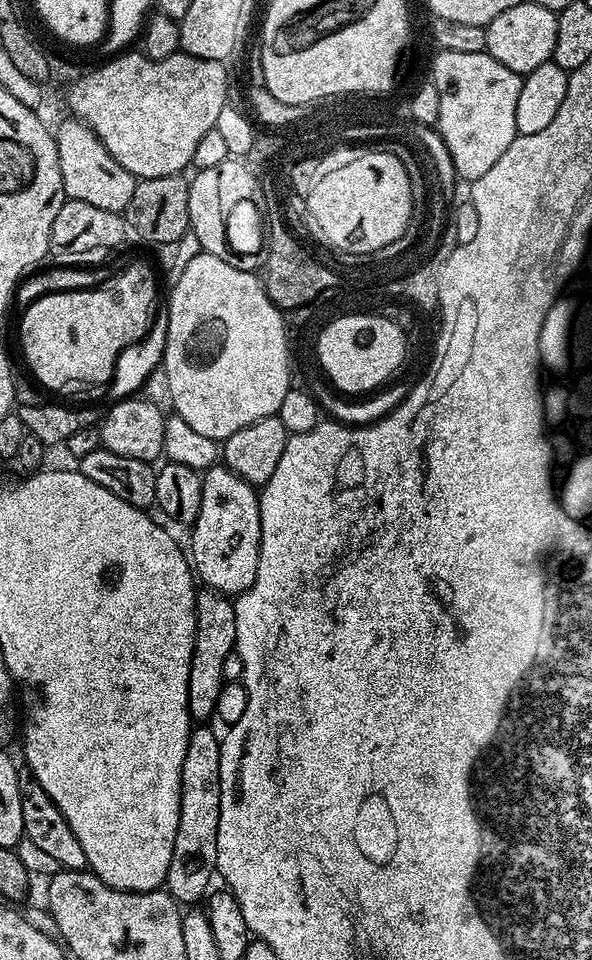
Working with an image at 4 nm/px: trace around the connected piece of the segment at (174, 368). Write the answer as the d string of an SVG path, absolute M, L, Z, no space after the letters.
M200 251L197 256L190 258L186 270L182 270L182 278L178 278L171 285L172 297L166 300L169 310L169 329L166 330L166 344L162 365L165 368L167 381L169 383L170 408L175 415L180 416L182 421L205 438L210 438L217 442L223 442L230 438L238 430L250 426L267 416L275 416L282 406L282 398L286 398L288 393L288 377L290 364L288 364L288 333L281 309L272 304L270 298L264 292L264 285L261 277L252 272L248 272L247 267L236 268L230 262L222 258L214 258L214 254Z

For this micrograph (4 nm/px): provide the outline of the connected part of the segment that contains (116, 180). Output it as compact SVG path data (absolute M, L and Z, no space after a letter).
M68 118L60 129L55 129L54 135L65 197L78 202L90 202L90 206L99 206L102 210L123 213L124 207L130 202L130 194L134 194L137 177L123 168L110 154L110 150L106 150L104 143L79 120Z

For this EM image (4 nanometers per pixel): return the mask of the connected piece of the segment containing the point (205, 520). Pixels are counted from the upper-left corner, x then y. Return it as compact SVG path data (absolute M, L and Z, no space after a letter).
M209 468L202 476L202 502L190 532L190 563L201 585L223 592L229 598L241 596L254 586L254 578L258 574L262 522L260 497L253 485L247 484L229 468Z

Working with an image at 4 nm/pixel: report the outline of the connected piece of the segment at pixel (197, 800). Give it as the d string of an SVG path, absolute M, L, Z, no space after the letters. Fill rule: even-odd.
M208 726L193 727L186 742L186 758L182 762L178 834L174 838L174 854L170 854L170 870L166 881L167 892L184 906L199 905L213 887L212 876L214 880L217 875L220 742L221 737L215 736Z

